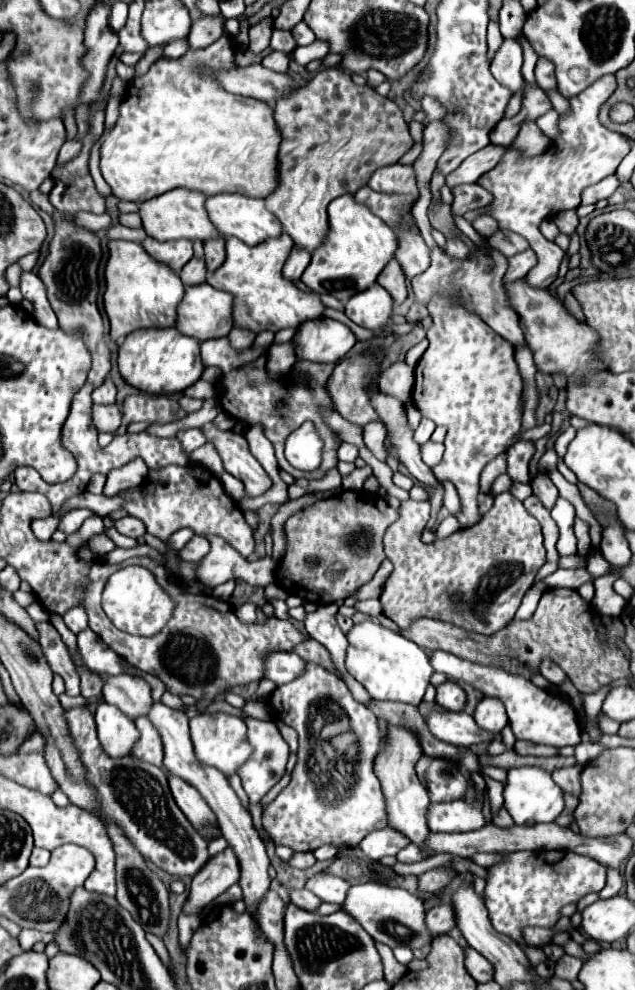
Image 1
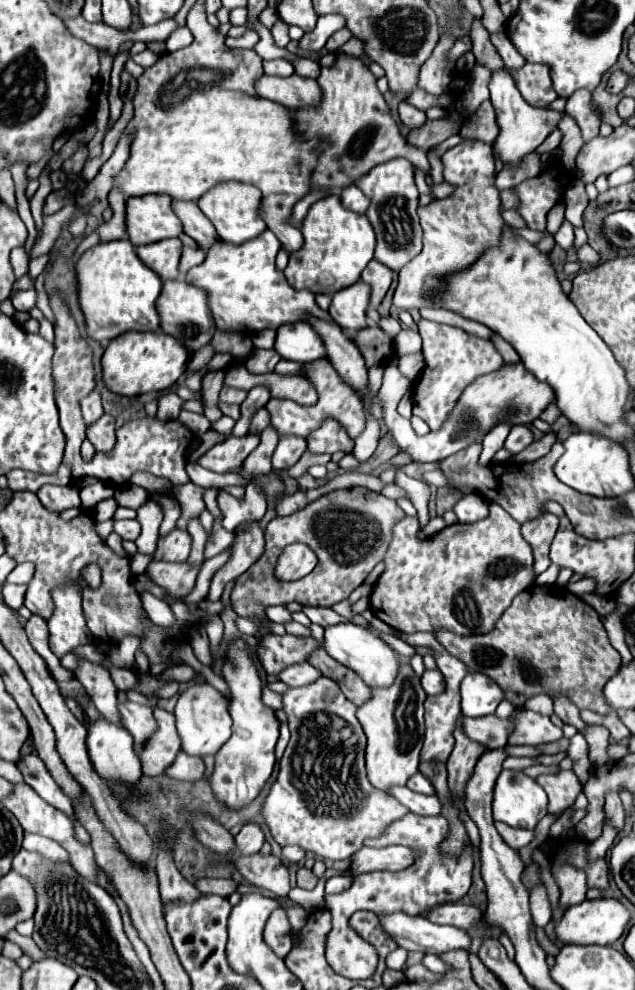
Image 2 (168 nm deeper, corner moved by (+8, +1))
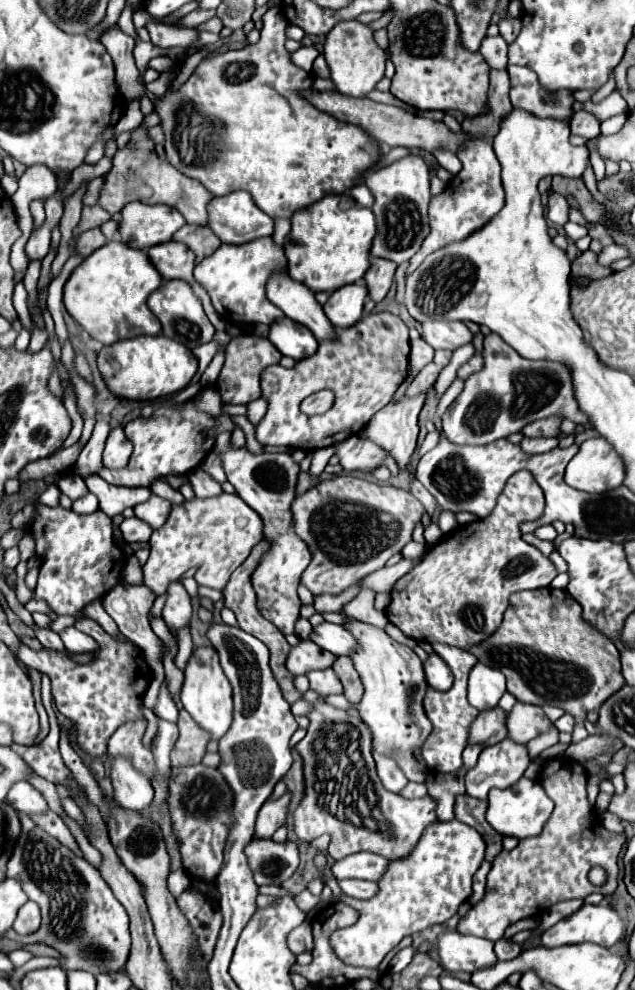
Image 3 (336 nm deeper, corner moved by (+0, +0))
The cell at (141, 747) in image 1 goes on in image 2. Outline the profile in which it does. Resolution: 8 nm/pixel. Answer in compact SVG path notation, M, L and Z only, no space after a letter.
M155 708L159 730L151 736L141 752L141 766L145 776L161 776L167 764L173 764L181 752L181 740L175 730L175 716L163 708Z

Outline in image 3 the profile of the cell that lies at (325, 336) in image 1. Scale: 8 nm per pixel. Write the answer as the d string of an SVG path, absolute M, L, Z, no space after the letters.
M285 317L285 321L277 321L277 325L271 325L269 341L285 357L293 357L295 361L315 355L317 347L319 347L317 339L313 337L313 333L309 329L305 329L303 325L297 325L295 321L291 321L287 317Z

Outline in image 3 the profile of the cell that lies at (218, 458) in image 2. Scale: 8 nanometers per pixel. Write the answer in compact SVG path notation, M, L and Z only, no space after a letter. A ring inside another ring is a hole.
M371 313L365 315L357 325L349 329L341 329L341 345L325 345L319 343L319 351L313 357L297 361L293 369L285 369L281 365L269 365L261 373L261 391L269 403L267 415L255 427L255 437L261 445L283 445L303 451L315 451L321 447L331 447L337 441L343 441L351 435L357 435L369 419L385 407L393 393L407 377L407 355L409 355L409 329L407 325L391 313ZM319 389L331 389L335 393L333 407L323 415L303 415L299 411L299 403L305 395L311 395Z

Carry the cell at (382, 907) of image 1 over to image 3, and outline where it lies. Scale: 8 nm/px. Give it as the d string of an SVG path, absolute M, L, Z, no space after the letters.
M445 931L437 937L437 951L445 971L477 971L497 961L493 941L459 931Z

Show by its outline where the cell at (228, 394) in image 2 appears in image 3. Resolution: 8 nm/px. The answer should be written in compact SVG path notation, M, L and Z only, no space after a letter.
M239 335L227 346L225 351L225 369L221 371L217 379L217 391L223 403L249 403L261 396L260 375L261 369L267 365L279 363L283 355L273 349L273 343L261 337L251 335Z

